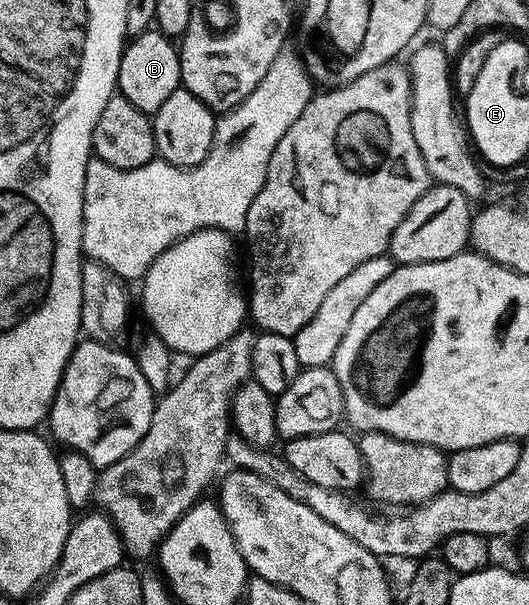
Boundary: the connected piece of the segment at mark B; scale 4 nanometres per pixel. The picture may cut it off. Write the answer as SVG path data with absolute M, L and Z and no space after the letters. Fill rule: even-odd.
M151 27L145 33L132 38L121 50L117 89L120 96L125 97L139 111L150 115L157 112L159 107L171 95L171 91L182 88L181 83L181 55L176 44L173 45L157 30Z

